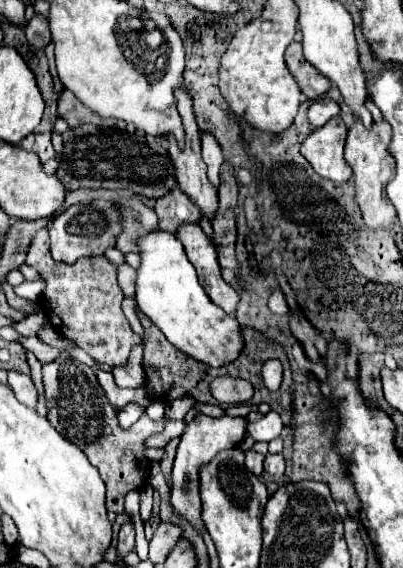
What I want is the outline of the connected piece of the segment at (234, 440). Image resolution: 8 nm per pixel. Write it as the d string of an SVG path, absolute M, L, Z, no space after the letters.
M197 414L197 418L193 422L187 424L179 448L177 448L177 456L173 462L173 472L171 472L171 508L173 512L181 518L187 520L199 534L205 532L203 526L203 518L201 518L201 494L199 494L199 468L203 464L209 464L217 452L227 450L227 448L239 448L241 442L247 436L247 418L231 418L231 416L221 416L221 418L211 418L205 414Z

